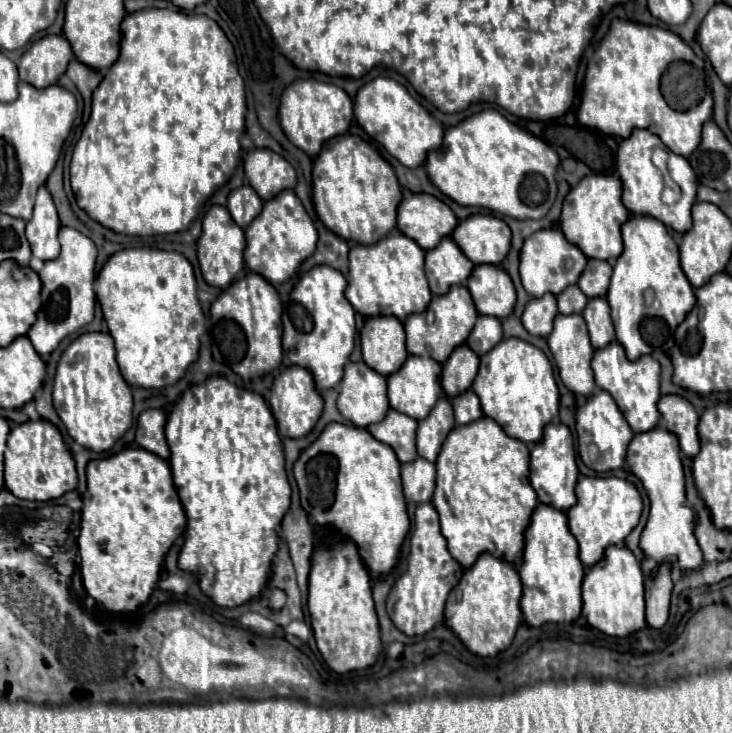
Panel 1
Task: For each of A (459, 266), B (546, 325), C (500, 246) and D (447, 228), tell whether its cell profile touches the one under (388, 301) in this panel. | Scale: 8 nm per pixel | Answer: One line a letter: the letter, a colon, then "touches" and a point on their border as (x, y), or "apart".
A: touches (426, 275)
B: apart
C: apart
D: touches (412, 240)

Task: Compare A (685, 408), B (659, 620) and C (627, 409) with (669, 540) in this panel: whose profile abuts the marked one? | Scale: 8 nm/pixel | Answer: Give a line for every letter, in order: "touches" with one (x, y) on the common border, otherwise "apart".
A: touches (676, 438)
B: touches (667, 565)
C: touches (646, 431)

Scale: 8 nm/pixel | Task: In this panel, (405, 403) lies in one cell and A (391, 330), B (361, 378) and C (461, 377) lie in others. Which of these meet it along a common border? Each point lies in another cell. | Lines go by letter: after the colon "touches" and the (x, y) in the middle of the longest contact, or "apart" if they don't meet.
A: touches (399, 368)
B: touches (387, 393)
C: touches (440, 380)

